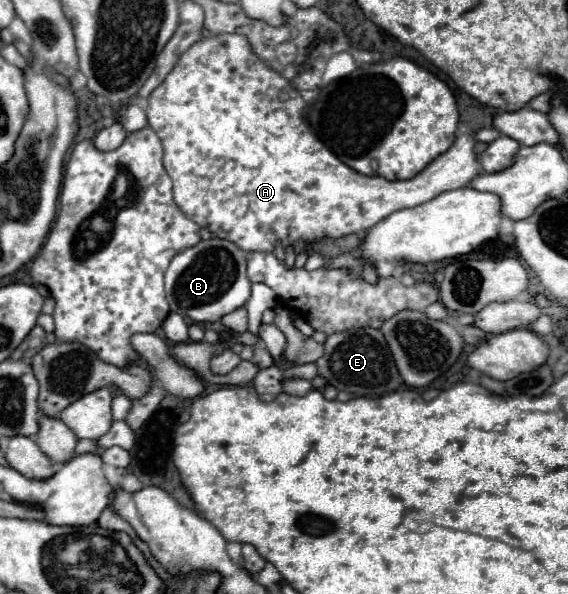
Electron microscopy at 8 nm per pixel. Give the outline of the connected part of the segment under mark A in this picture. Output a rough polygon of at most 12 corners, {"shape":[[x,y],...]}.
{"shape":[[240,34],[150,94],[174,202],[244,252],[468,186],[472,134],[364,176]]}

